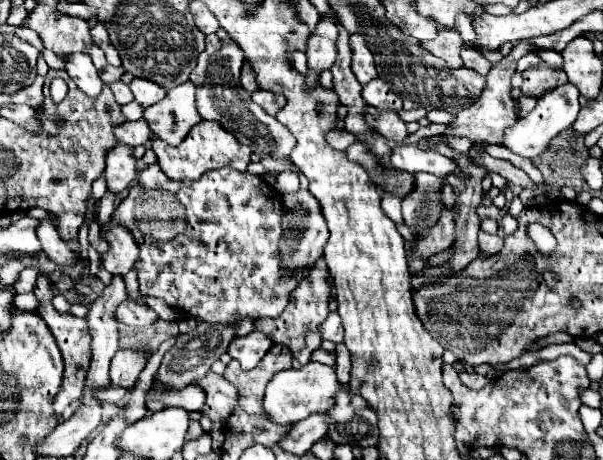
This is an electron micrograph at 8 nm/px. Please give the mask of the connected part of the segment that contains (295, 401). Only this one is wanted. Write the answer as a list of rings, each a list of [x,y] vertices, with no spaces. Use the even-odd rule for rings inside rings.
[[[309,361],[307,365],[299,369],[287,369],[279,371],[265,389],[265,399],[263,399],[263,413],[267,419],[279,425],[293,425],[301,419],[307,419],[313,413],[323,413],[329,409],[329,403],[333,403],[333,395],[337,391],[347,391],[349,387],[341,385],[335,377],[335,369],[323,363]]]

